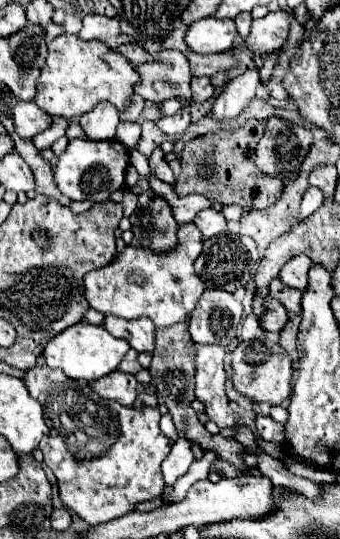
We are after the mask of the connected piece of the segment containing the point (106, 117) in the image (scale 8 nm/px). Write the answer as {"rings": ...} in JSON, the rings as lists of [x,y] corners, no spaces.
{"rings":[[[108,101],[98,103],[90,113],[84,113],[78,121],[84,129],[84,133],[94,141],[110,141],[114,139],[116,127],[118,127],[118,109],[110,105]]]}

